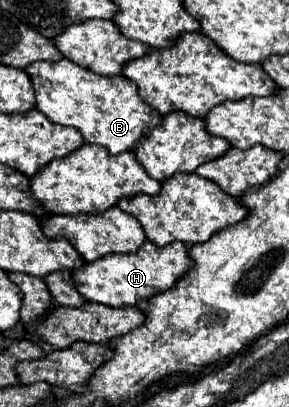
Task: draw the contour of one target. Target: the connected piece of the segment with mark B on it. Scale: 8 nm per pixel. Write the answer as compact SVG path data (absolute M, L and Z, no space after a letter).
M60 59L56 63L36 61L24 71L32 77L36 109L40 113L44 113L52 123L78 129L86 143L102 145L112 155L132 151L142 135L154 129L162 119L158 111L140 99L136 85L122 75L96 75L90 69L72 63L70 59Z

